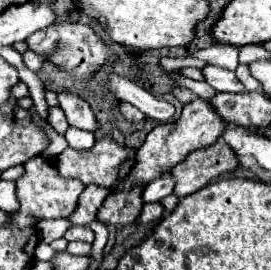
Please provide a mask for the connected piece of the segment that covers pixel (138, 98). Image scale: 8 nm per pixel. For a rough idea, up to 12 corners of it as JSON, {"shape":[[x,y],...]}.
{"shape":[[108,76],[110,90],[148,118],[170,122],[174,106],[122,76]]}

